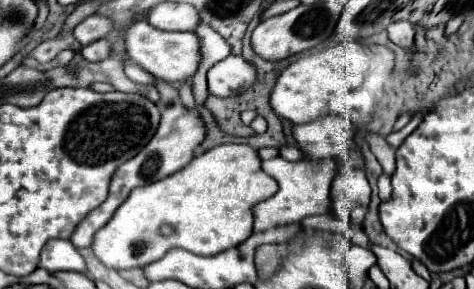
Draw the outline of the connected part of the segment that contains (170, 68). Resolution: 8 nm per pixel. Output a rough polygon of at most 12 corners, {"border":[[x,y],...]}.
{"border":[[146,20],[124,34],[132,62],[166,82],[194,76],[200,40]]}

